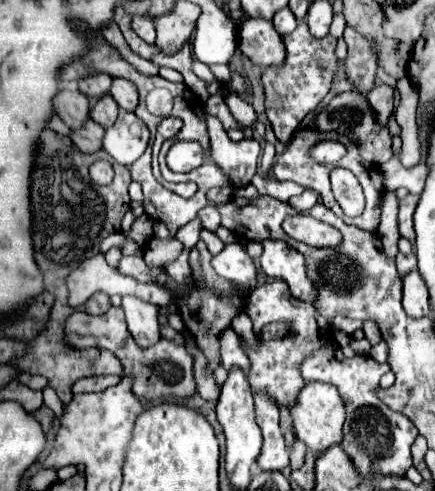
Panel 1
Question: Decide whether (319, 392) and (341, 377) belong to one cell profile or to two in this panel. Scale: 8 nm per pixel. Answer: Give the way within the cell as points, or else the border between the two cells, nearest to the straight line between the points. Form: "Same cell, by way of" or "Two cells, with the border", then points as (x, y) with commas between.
Two cells, with the border (305, 382), (321, 381), (331, 383), (338, 388), (345, 403), (345, 421), (340, 444)

